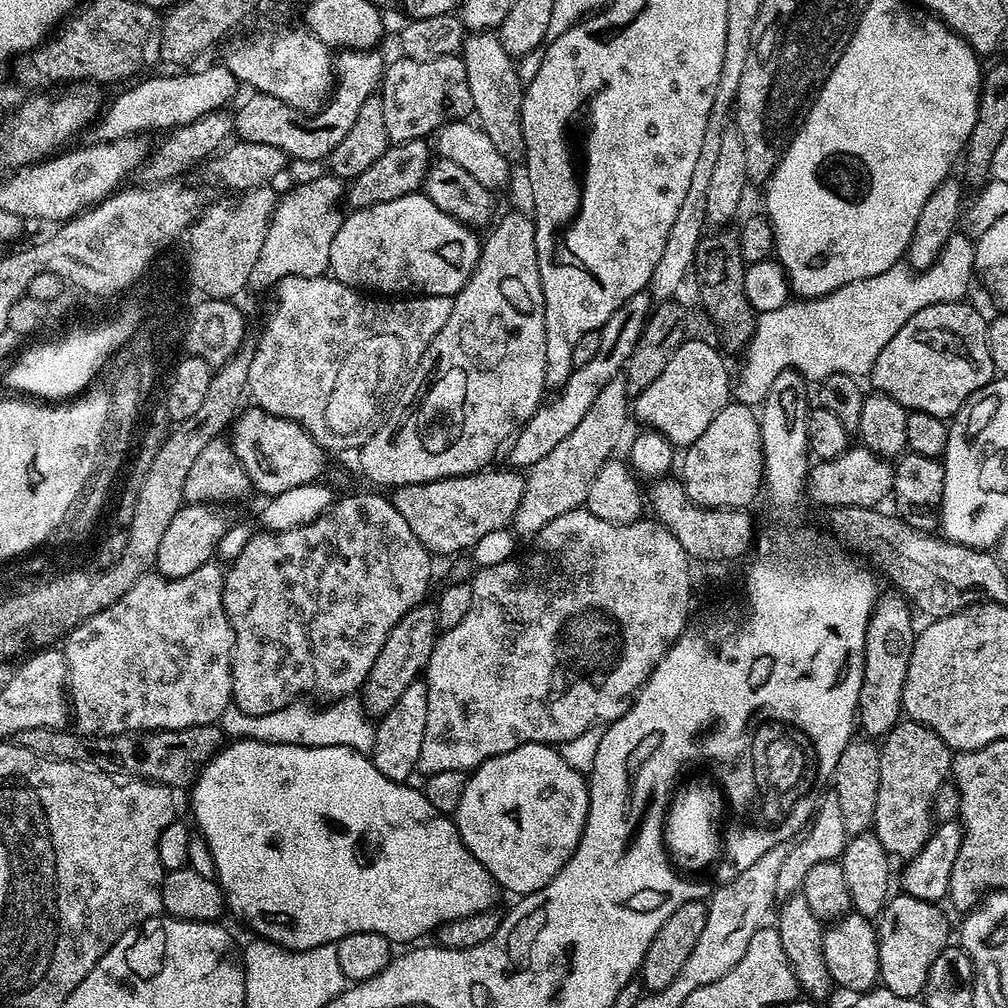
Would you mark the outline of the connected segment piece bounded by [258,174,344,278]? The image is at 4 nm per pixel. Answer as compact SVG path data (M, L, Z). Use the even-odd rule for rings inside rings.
M325 174L292 189L285 197L282 196L277 201L265 229L263 243L258 253L259 263L261 260L266 267L282 278L287 275L305 275L308 270L306 262L312 252L310 234L321 216L326 215L343 194L343 181L331 174Z

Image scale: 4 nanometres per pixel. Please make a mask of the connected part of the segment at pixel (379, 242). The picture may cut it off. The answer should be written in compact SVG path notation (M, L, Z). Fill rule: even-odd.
M423 194L396 198L369 208L357 208L348 214L328 244L327 271L331 279L339 284L347 284L349 288L367 290L372 294L419 294L452 298L468 281L480 258L482 244L477 233L459 224L445 212L440 212L438 206L434 206L434 202L430 202Z

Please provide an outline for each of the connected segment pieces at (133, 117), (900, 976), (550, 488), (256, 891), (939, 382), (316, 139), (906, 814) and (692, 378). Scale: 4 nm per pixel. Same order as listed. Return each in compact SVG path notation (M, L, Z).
M223 67L204 68L201 72L190 72L182 76L152 76L112 100L108 109L98 116L100 125L96 128L97 141L122 139L125 136L143 134L150 128L171 130L183 124L194 122L211 112L227 109L236 96L238 82Z
M905 894L897 895L893 895L884 905L884 911L878 920L879 983L894 994L919 997L928 982L934 958L938 958L941 950L949 947L948 924L935 903Z
M623 379L606 382L606 386L602 386L602 394L594 398L594 406L586 410L586 418L582 418L582 422L578 422L578 426L574 426L574 430L570 430L570 434L566 434L566 438L562 438L546 458L527 469L522 502L518 502L516 515L510 521L517 533L520 531L522 535L531 537L540 532L546 522L558 518L558 514L566 514L585 503L592 480L603 464L613 459L615 452L612 451L624 436L628 416L630 420L629 396Z
M232 740L225 743L204 766L192 788L192 816L196 819L196 832L206 845L207 855L208 852L212 855L212 864L216 867L214 879L224 893L225 905L234 915L241 916L256 931L257 937L289 950L332 944L346 934L355 932L382 934L390 942L416 940L419 936L426 935L431 928L432 931L439 929L440 925L449 924L451 920L489 911L495 905L492 903L496 900L496 892L498 893L497 882L486 870L486 866L482 866L474 854L470 854L455 823L445 813L430 806L419 787L407 788L407 783L383 776L363 752L355 752L346 746L303 748L297 744Z
M953 302L951 304L935 304L926 306L882 346L882 354L874 362L870 379L872 388L877 393L888 395L898 402L908 412L925 412L951 418L958 409L982 386L986 386L997 375L994 358L988 345L989 321L976 308L971 308L968 302Z
M376 50L341 51L334 60L334 87L331 89L330 95L327 97L323 107L313 111L311 114L301 115L304 117L300 117L293 109L288 107L286 110L288 122L294 128L298 128L300 132L310 134L310 140L312 140L310 142L312 146L304 148L306 152L300 152L296 155L295 159L297 161L312 162L313 160L320 159L323 161L342 142L342 138L346 138L346 134L350 134L350 126L354 124L354 118L357 117L358 110L377 91L384 75L386 64L385 61L380 61L378 53L379 51Z
M907 718L893 726L892 731L883 737L879 745L881 777L878 778L878 800L874 821L874 831L884 849L893 857L901 856L904 862L919 854L924 844L934 833L934 805L940 787L949 779L952 771L953 749L947 742L938 738L934 730L924 724Z
M688 338L674 350L666 370L646 390L635 393L634 416L668 439L669 445L677 444L677 449L683 450L706 431L729 402L728 368L723 358L706 341Z

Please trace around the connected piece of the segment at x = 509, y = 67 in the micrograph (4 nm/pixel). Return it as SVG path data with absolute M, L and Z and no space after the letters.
M491 31L465 35L462 45L463 56L462 67L466 70L466 82L470 82L472 111L478 121L479 131L484 132L486 138L490 138L490 142L494 142L502 156L519 157L524 147L520 126L522 85L516 73L513 57L506 54L499 35Z

